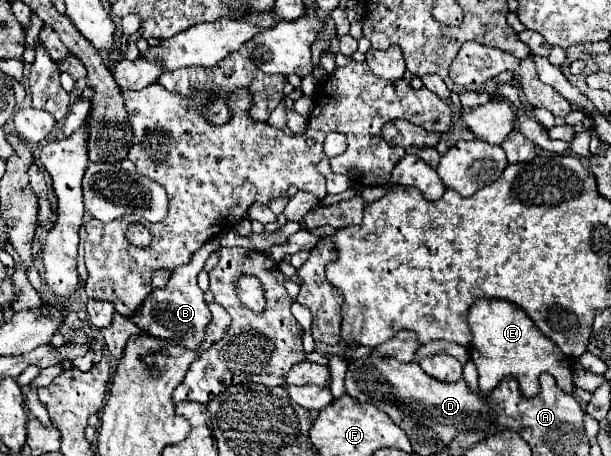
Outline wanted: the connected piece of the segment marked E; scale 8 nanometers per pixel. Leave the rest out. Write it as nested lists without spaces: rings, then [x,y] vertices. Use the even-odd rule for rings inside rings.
[[[478,299],[470,307],[468,323],[474,335],[470,359],[478,367],[482,393],[490,393],[504,377],[512,375],[518,379],[522,393],[526,397],[534,397],[538,393],[542,373],[550,373],[564,393],[573,393],[570,359],[562,357],[556,343],[540,333],[534,321],[516,303],[504,299]]]

